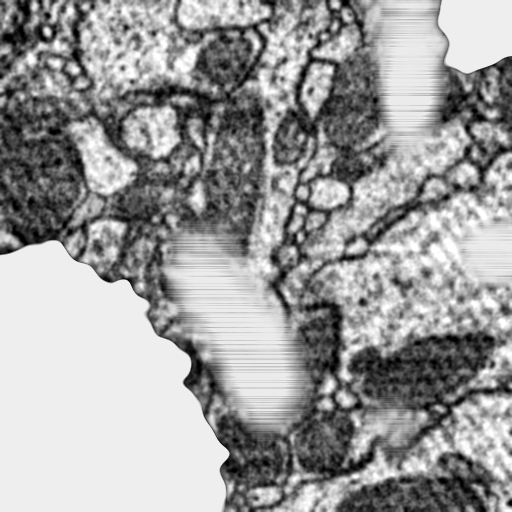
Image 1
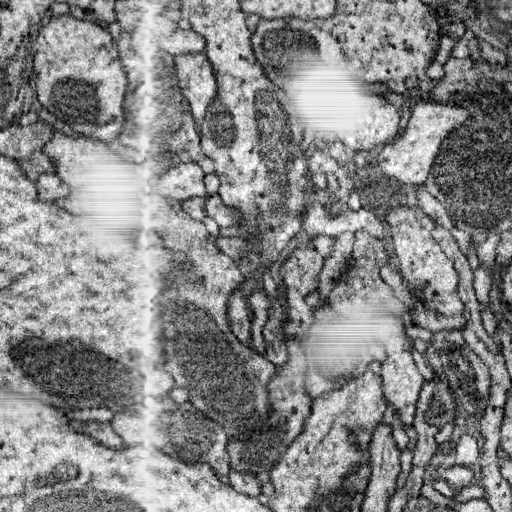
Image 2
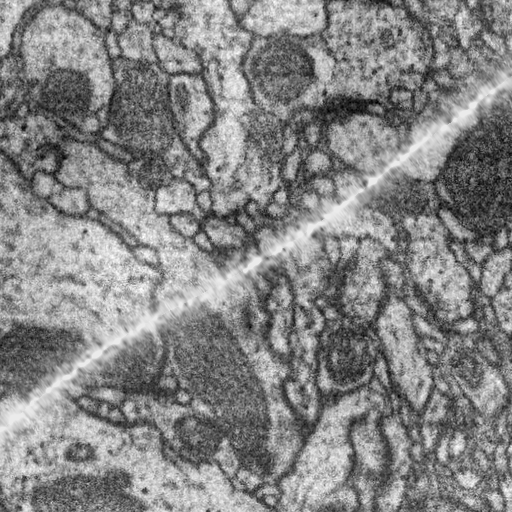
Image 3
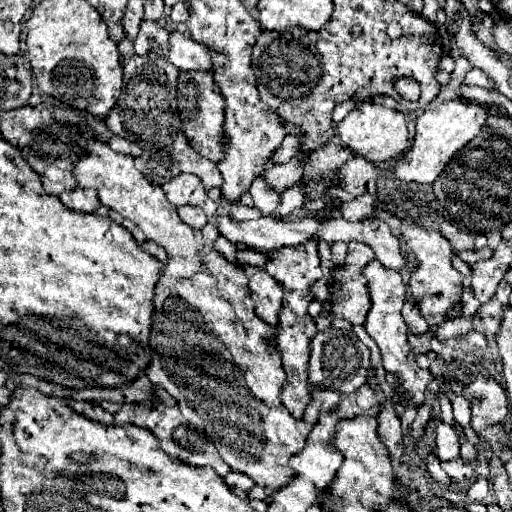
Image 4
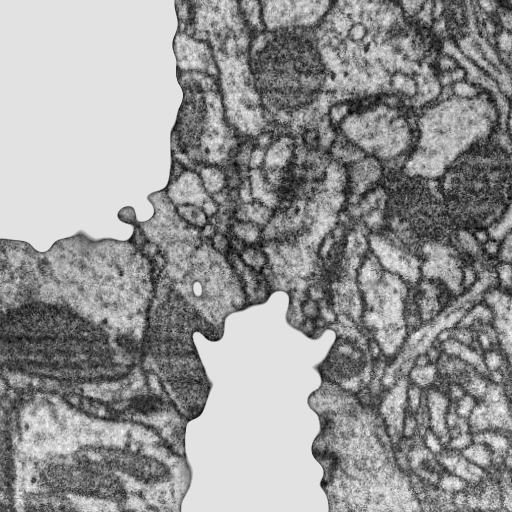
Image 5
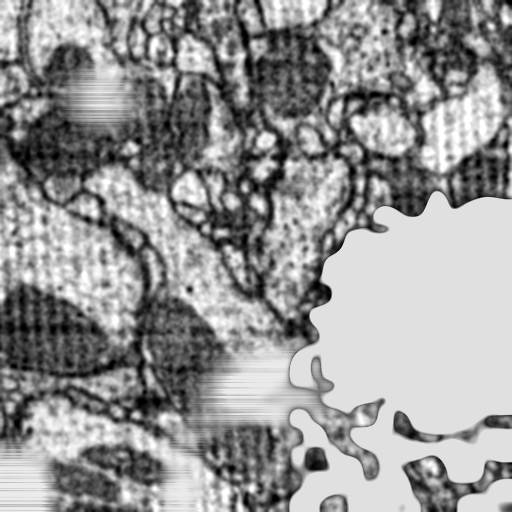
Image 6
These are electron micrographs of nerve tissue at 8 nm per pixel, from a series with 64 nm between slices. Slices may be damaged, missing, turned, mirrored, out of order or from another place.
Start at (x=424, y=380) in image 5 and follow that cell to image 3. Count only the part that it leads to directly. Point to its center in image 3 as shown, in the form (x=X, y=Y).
(x=411, y=376)

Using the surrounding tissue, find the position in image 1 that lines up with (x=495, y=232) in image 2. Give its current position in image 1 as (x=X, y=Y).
(x=16, y=242)

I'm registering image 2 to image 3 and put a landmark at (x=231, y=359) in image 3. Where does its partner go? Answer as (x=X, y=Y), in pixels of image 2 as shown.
(x=223, y=356)

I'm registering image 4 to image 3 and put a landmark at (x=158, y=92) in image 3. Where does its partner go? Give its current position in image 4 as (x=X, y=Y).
(x=166, y=85)

